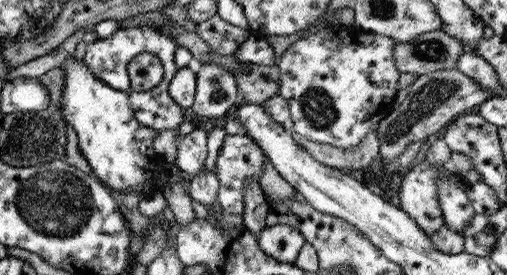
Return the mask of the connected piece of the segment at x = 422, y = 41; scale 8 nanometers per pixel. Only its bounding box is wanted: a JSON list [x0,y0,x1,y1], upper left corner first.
[392,31,464,76]

